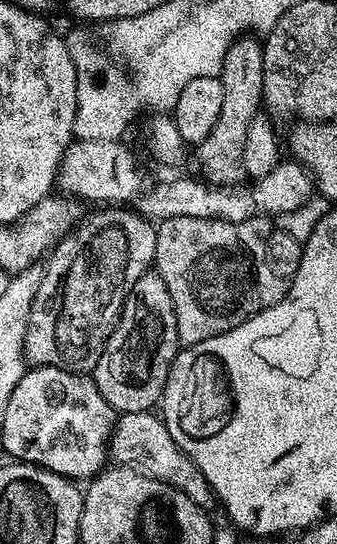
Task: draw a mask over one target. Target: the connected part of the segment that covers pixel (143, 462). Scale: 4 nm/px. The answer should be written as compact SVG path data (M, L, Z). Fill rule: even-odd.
M125 412L116 421L112 429L110 456L117 465L137 469L147 475L165 480L173 486L188 486L197 470L187 454L170 438L170 430L159 415L147 412Z

